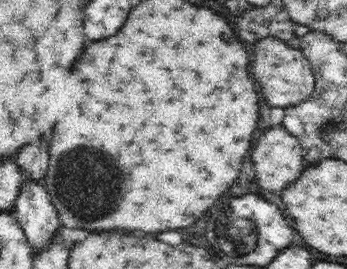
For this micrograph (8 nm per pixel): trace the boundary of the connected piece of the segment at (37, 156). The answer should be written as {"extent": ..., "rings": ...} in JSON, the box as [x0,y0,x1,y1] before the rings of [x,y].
{"extent":[16,137,48,182],"rings":[[[42,137],[34,143],[28,143],[20,147],[16,155],[16,163],[24,174],[25,180],[44,182],[46,171],[48,171],[48,141]]]}

